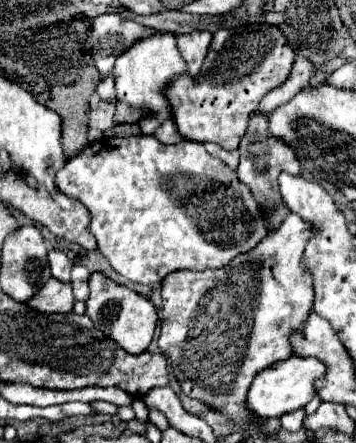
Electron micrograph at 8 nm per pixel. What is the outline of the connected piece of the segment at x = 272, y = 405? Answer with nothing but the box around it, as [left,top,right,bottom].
[245,357,325,419]

